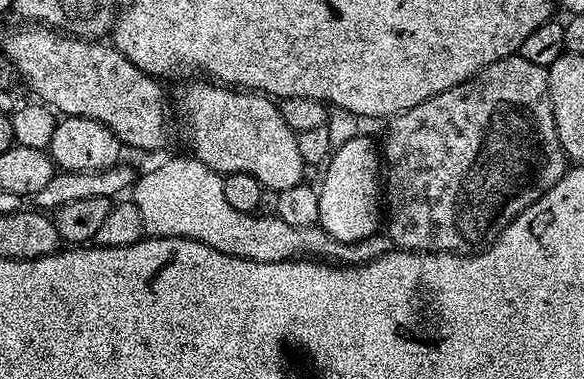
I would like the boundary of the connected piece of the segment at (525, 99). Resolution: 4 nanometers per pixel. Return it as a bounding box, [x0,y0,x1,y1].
[382,54,566,256]

